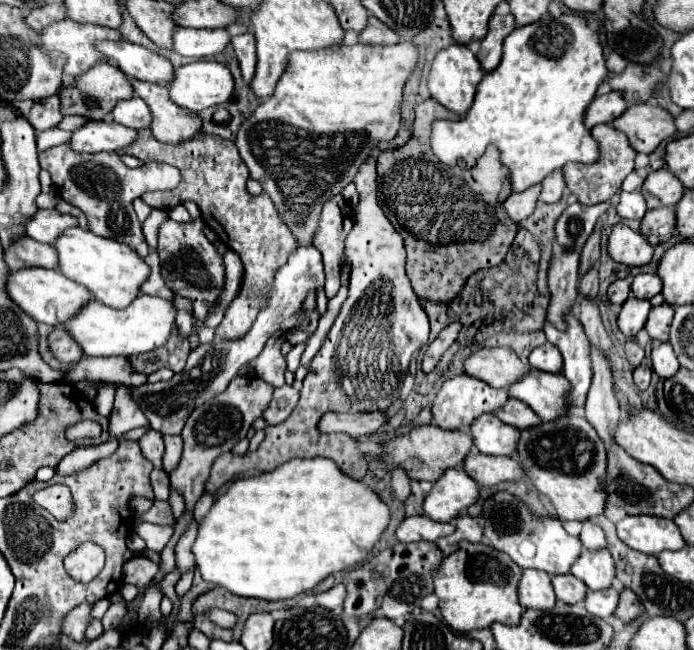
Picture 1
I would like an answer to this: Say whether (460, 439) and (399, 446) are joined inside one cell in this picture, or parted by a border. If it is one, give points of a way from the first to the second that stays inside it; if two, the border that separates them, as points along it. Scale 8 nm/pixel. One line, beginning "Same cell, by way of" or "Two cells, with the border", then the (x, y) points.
Same cell, by way of (430, 450)

